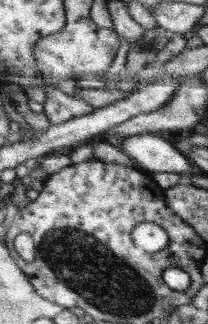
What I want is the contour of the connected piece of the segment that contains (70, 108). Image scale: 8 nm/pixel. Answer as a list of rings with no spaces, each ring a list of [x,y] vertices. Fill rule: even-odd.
[[[43,87],[43,89],[47,94],[44,112],[54,124],[65,124],[68,120],[94,112],[95,108],[88,102],[67,95],[57,87]]]

